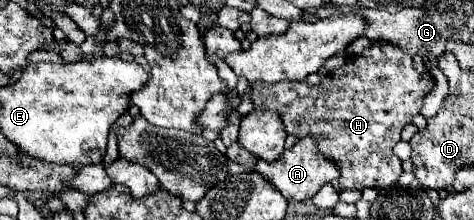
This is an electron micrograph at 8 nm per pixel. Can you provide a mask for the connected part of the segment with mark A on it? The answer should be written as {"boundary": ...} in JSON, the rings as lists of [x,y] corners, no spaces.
{"boundary":[[[304,137],[292,149],[286,149],[274,161],[258,159],[256,165],[254,165],[254,171],[260,173],[262,177],[266,177],[288,201],[298,201],[298,203],[306,201],[306,199],[312,199],[314,193],[318,193],[318,189],[322,185],[326,185],[326,183],[330,183],[338,177],[338,167],[332,165],[332,161],[328,161],[326,157],[322,157],[318,153],[314,137]]]}

